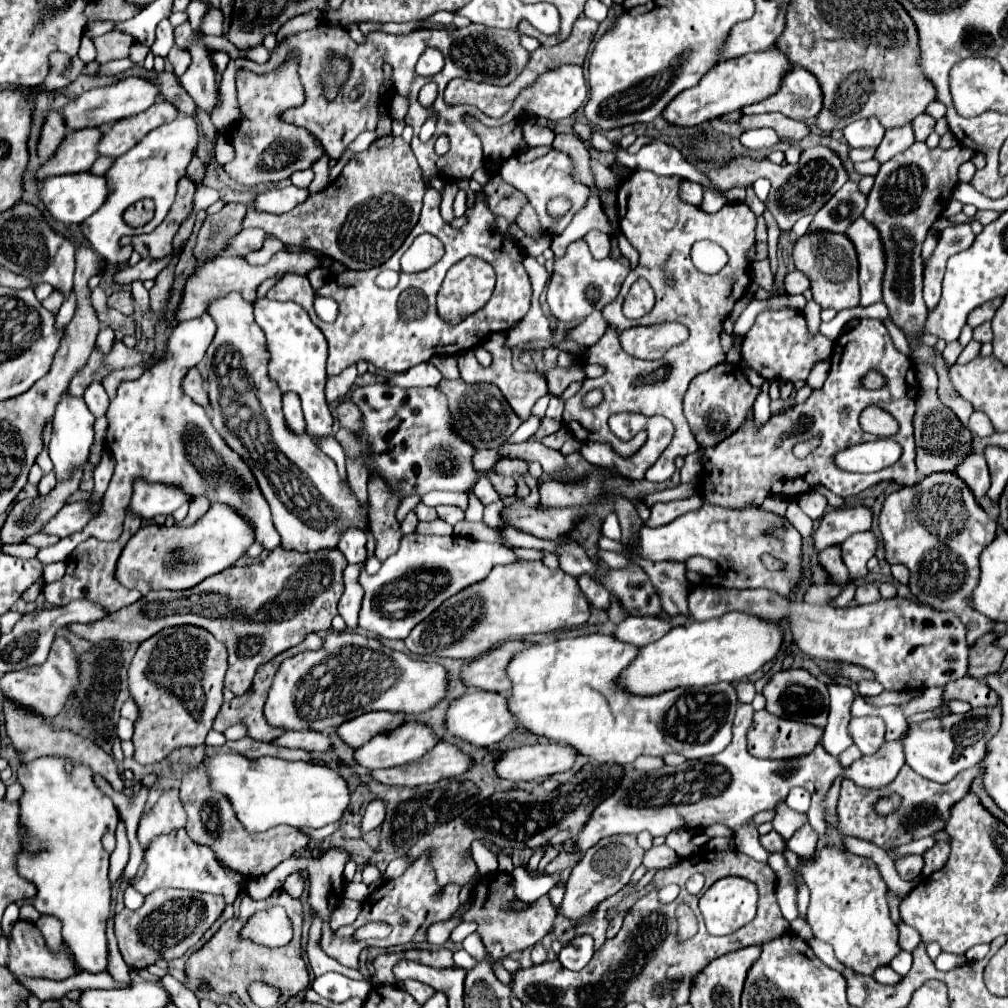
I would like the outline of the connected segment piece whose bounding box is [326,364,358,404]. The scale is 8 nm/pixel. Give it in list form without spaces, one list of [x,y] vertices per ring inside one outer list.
[[[356,364],[344,368],[336,376],[328,376],[328,382],[326,382],[326,400],[328,400],[328,404],[334,404],[336,400],[346,398],[354,380],[356,380],[356,376],[358,376]]]

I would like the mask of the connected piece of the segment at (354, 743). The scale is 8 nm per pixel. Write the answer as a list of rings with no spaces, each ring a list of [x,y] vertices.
[[[366,712],[350,722],[344,722],[338,728],[338,736],[352,748],[360,748],[366,742],[370,742],[374,734],[394,730],[404,720],[406,720],[406,714],[398,714],[398,712]]]

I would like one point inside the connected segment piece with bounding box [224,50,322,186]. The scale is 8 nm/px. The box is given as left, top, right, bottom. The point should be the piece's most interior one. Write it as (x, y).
(261, 97)

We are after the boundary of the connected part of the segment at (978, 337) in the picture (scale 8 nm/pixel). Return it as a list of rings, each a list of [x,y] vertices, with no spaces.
[[[990,322],[986,324],[980,324],[978,328],[974,328],[974,340],[984,344],[984,342],[990,342],[992,340],[992,328],[990,328]]]

